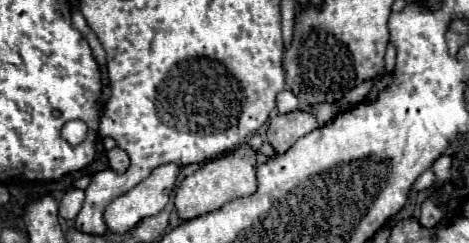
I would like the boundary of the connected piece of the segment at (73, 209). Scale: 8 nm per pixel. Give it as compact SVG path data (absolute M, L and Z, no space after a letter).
M79 188L67 190L67 194L65 194L65 196L61 198L61 202L59 202L59 214L61 214L65 220L73 220L73 218L79 214L79 210L81 210L83 200L85 200L83 190L79 190Z

